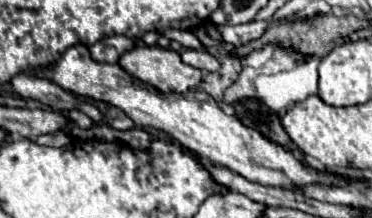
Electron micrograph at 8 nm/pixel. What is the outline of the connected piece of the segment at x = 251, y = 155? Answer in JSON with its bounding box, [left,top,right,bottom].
[39,46,345,190]

